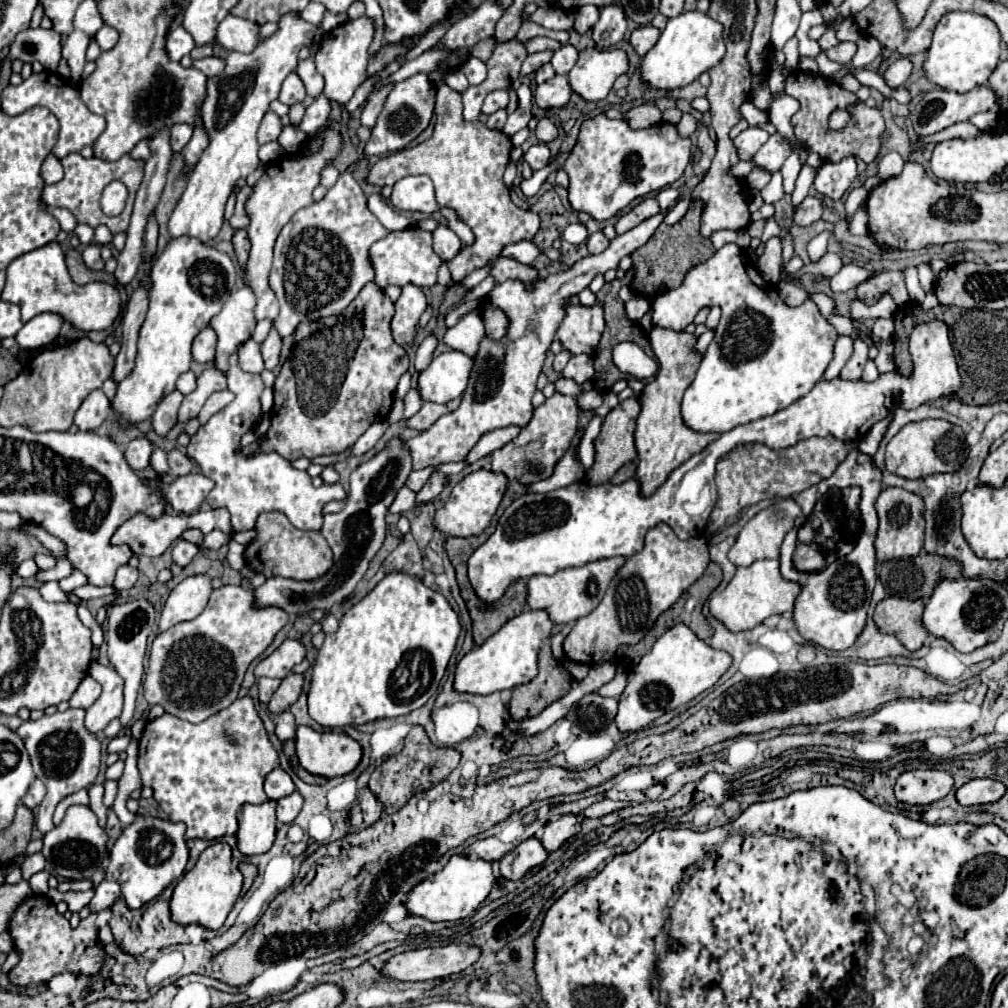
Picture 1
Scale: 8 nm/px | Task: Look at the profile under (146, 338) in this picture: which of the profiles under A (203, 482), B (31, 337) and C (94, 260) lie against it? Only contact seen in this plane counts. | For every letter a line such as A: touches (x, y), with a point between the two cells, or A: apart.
A: apart
B: apart
C: apart

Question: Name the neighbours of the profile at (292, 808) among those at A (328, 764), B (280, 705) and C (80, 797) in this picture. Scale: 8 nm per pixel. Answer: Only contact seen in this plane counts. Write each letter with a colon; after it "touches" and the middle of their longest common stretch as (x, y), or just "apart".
A: apart
B: apart
C: apart

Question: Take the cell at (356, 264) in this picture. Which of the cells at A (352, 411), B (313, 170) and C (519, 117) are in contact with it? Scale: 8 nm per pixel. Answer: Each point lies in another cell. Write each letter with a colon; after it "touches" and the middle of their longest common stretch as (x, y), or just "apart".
A: touches (360, 291)
B: touches (273, 258)
C: apart

